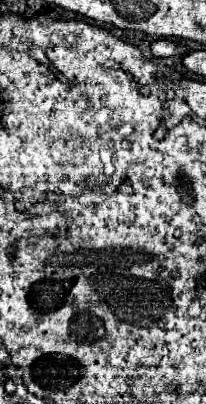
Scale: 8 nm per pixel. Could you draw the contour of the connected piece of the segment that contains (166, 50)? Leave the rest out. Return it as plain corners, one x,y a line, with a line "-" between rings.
156,40
152,42
152,56
154,58
166,58
166,56
174,56
174,54
186,54
188,48
184,44
176,44
172,40

